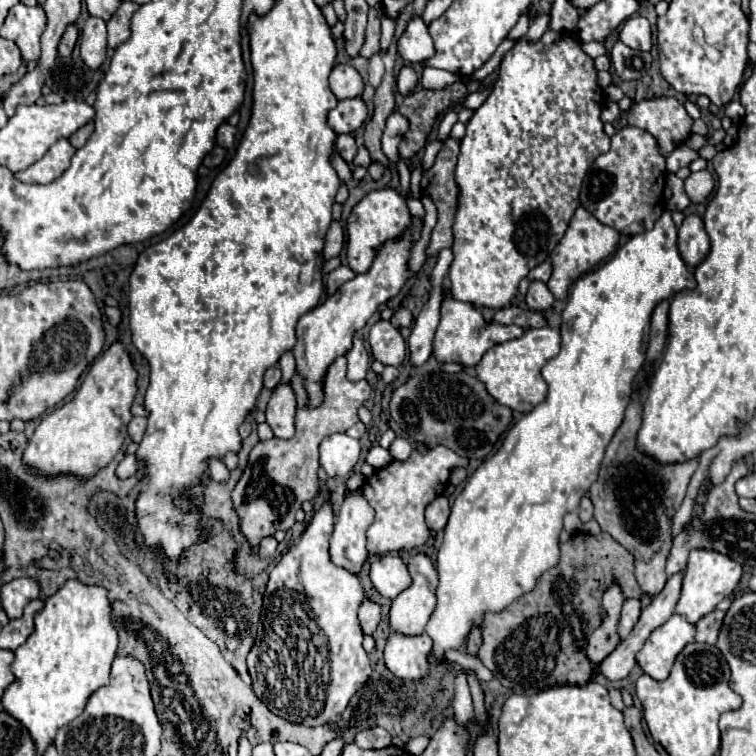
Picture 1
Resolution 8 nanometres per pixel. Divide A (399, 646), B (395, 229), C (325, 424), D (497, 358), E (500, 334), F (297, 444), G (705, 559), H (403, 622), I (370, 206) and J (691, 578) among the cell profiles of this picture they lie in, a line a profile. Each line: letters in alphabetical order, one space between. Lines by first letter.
A
B I
C F
D
E
G J
H

